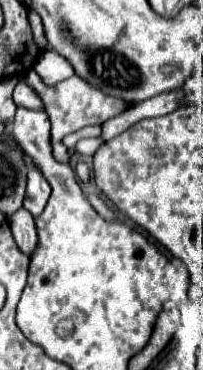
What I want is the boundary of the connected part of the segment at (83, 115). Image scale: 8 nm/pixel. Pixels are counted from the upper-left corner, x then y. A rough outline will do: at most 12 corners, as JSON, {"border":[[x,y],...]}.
{"border":[[31,67],[18,78],[51,117],[51,151],[69,163],[63,137],[101,125],[127,105],[77,75],[47,85]]}

